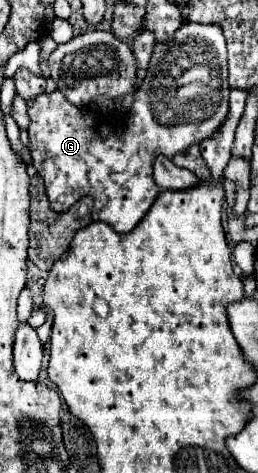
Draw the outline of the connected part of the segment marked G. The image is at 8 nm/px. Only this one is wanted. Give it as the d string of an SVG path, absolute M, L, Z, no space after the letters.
M184 23L174 33L174 39L170 39L170 43L156 45L146 77L140 89L134 93L132 109L126 113L124 123L118 123L118 127L114 127L112 133L102 135L102 127L92 129L88 121L88 111L68 103L60 91L42 93L34 97L34 101L28 105L30 155L32 165L44 177L50 207L60 213L74 205L80 199L80 195L92 195L92 217L96 221L110 223L118 233L132 231L136 223L142 219L142 215L146 215L156 195L160 193L160 187L152 179L154 155L162 153L166 157L174 157L186 151L190 145L198 145L214 137L214 133L220 131L228 117L228 95L230 85L226 63L226 39L222 35L222 29L218 29L216 25Z

